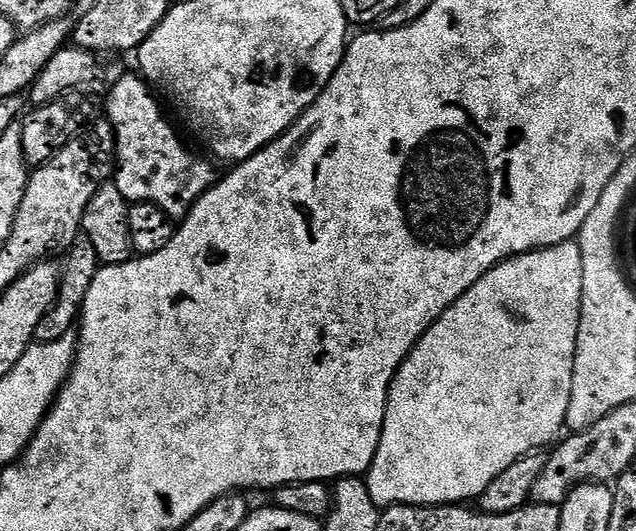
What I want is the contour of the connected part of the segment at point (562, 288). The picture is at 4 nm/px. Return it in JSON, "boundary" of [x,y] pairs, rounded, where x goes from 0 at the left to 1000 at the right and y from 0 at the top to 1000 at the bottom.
{"boundary":[[[899,450],[873,467],[843,467],[838,475],[824,475],[819,482],[789,490],[772,508],[766,508],[766,516],[759,516],[759,524],[753,524],[753,531],[747,531],[747,539],[741,539],[734,554],[728,554],[708,580],[697,584],[692,599],[681,605],[662,642],[646,659],[634,689],[627,689],[612,729],[612,755],[605,766],[596,847],[572,898],[577,923],[594,959],[619,957],[623,949],[730,951],[733,945],[748,944],[759,923],[766,923],[766,915],[772,915],[772,908],[778,908],[778,900],[785,900],[785,893],[791,893],[791,885],[803,878],[803,870],[833,859],[836,851],[862,846],[884,819],[892,765],[898,765],[898,704],[904,704],[904,644],[910,644],[915,569],[917,478],[906,450]]]}

